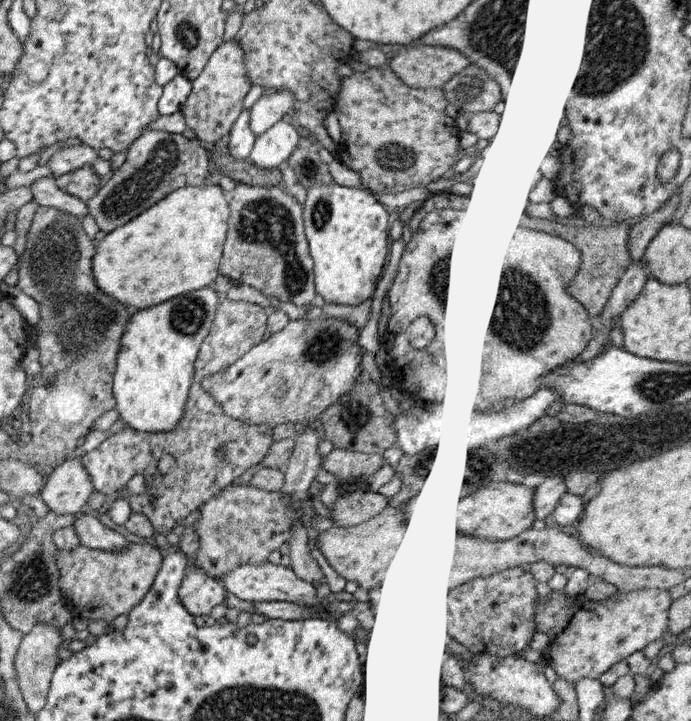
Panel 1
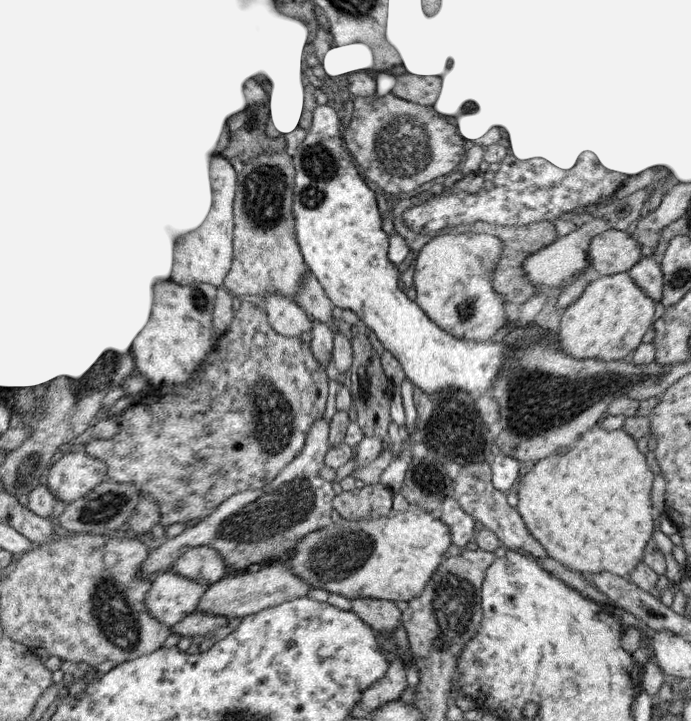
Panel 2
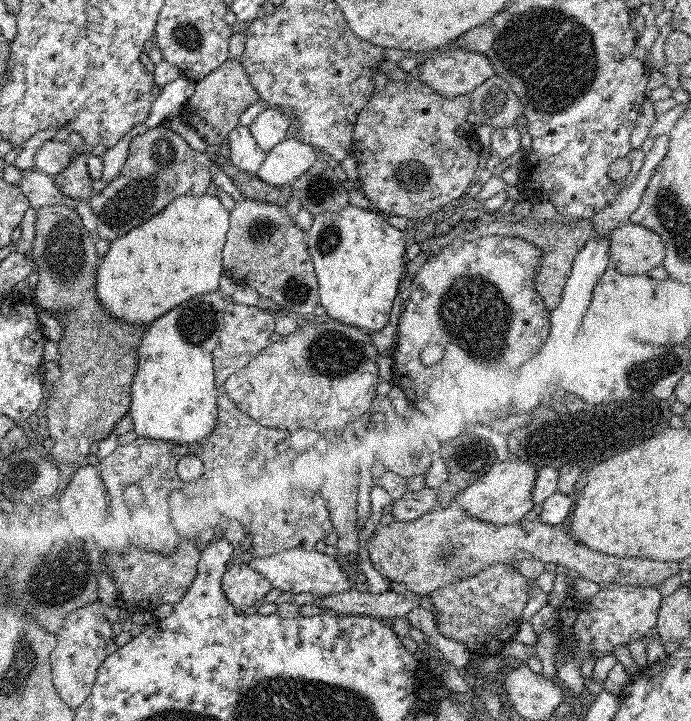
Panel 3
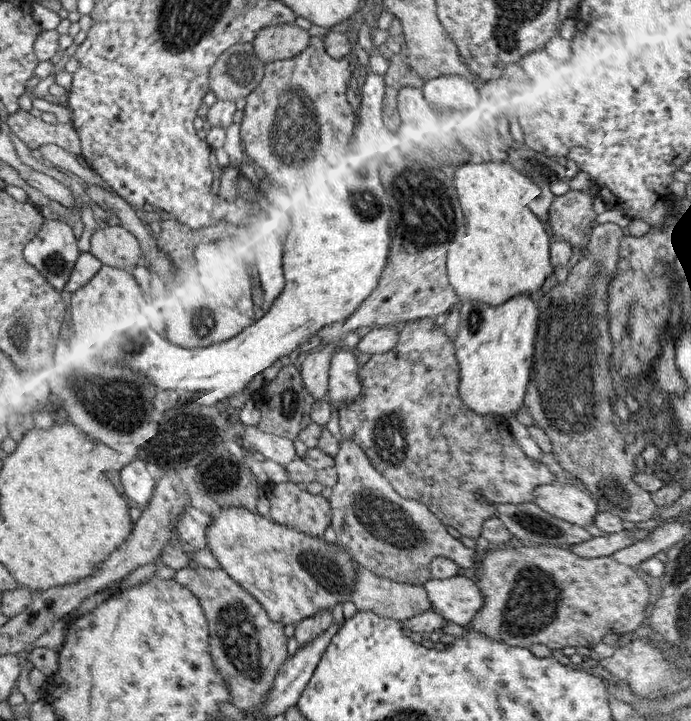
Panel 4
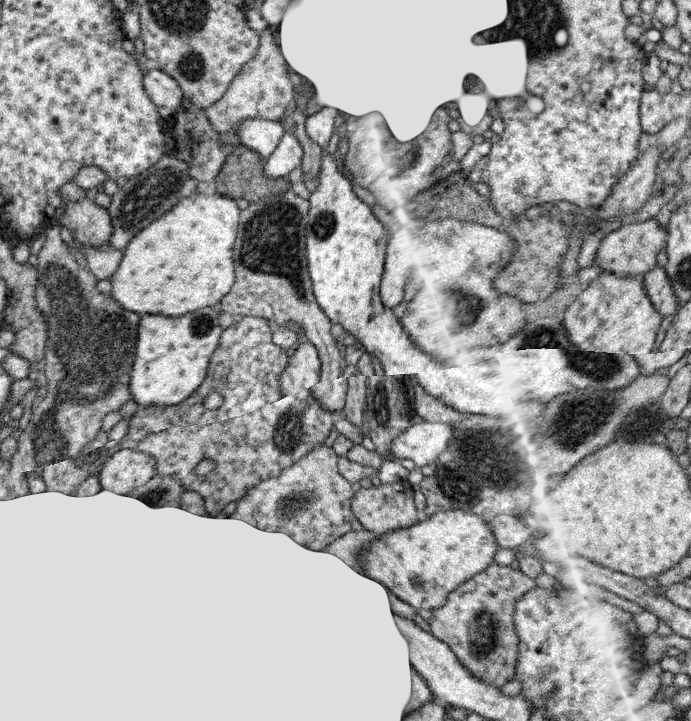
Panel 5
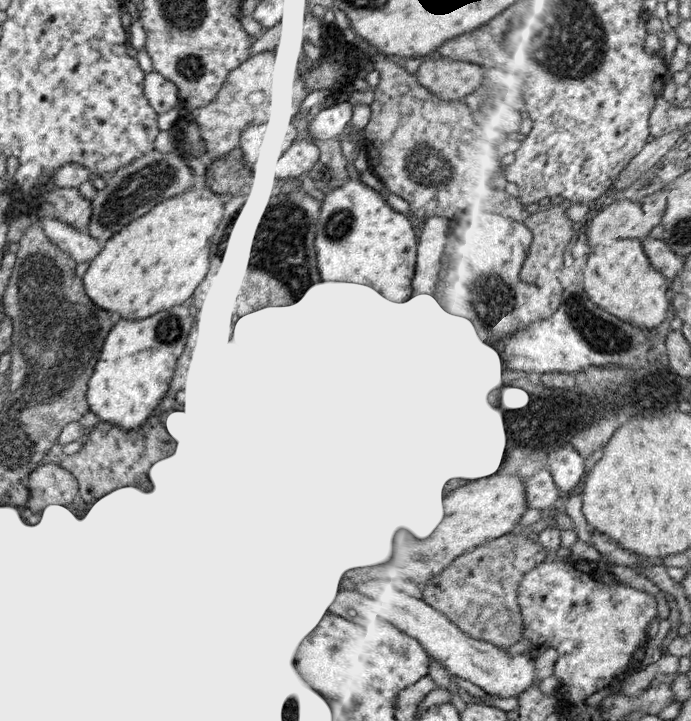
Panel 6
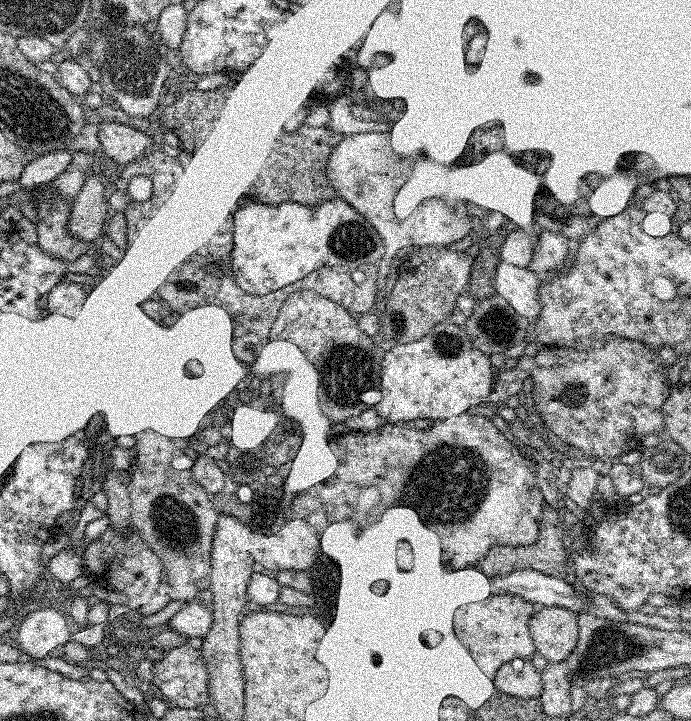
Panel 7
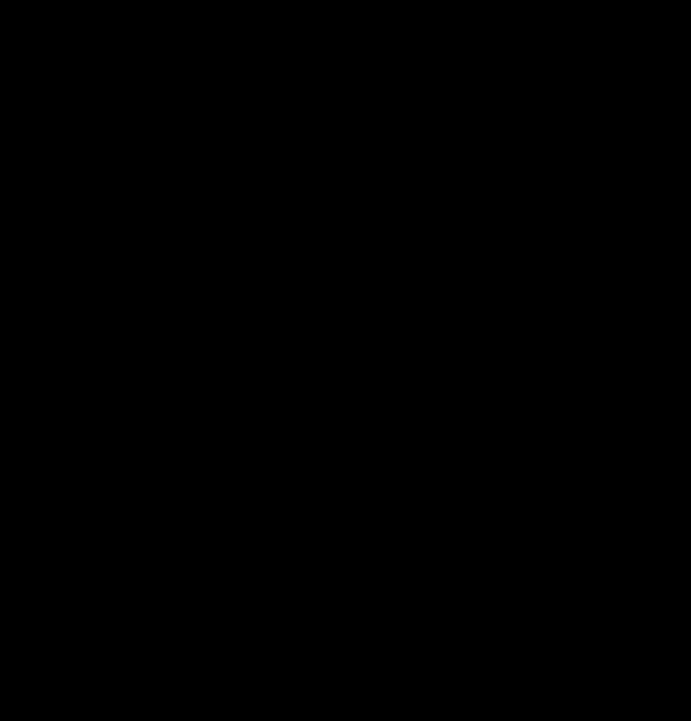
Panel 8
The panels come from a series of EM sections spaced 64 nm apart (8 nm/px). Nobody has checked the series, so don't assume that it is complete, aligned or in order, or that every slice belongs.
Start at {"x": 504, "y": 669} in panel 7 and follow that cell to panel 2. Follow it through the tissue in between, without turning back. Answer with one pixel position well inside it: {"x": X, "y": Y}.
{"x": 646, "y": 273}

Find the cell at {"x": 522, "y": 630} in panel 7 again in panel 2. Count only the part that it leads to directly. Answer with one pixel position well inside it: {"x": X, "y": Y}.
{"x": 610, "y": 321}

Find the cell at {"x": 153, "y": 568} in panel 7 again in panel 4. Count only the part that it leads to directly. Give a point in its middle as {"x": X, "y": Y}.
{"x": 248, "y": 649}

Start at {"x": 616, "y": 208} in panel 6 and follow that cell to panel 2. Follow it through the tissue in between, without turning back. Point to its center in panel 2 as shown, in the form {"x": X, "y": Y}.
{"x": 615, "y": 253}

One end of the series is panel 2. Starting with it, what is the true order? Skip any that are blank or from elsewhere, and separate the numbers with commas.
2, 4, 5, 6, 1, 3, 7

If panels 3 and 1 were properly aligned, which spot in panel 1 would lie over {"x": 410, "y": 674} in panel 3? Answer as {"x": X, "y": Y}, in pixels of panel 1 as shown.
{"x": 358, "y": 669}

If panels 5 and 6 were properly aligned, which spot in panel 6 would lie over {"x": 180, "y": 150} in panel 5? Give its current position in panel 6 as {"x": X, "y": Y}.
{"x": 172, "y": 145}

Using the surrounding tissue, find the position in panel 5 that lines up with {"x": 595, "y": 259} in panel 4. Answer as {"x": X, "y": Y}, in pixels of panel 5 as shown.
{"x": 68, "y": 284}

